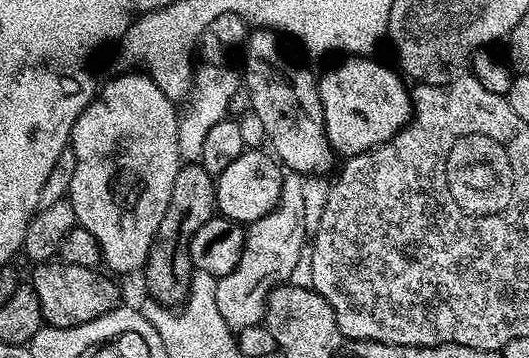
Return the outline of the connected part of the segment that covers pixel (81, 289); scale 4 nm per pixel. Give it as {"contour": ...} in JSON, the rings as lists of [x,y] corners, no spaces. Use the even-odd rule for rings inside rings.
{"contour":[[[54,259],[42,263],[32,278],[36,299],[40,301],[43,322],[52,329],[67,329],[88,323],[105,313],[119,308],[118,285],[113,276],[98,273],[97,268],[76,267]],[[106,276],[106,277],[105,277]],[[114,280],[114,281],[113,281]]]}

